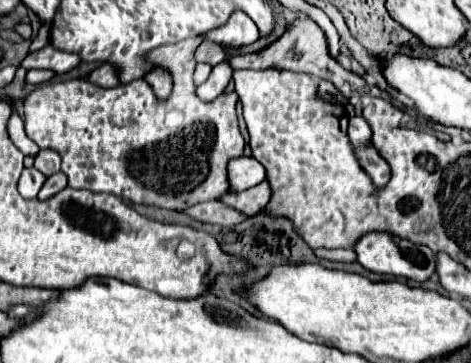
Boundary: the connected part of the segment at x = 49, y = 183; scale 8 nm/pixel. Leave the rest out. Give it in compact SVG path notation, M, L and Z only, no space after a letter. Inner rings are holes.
M55 173L55 175L47 177L47 181L43 183L37 199L39 199L39 201L45 201L45 199L53 197L55 193L59 193L59 191L65 189L65 187L67 187L67 177L65 177L63 173Z

